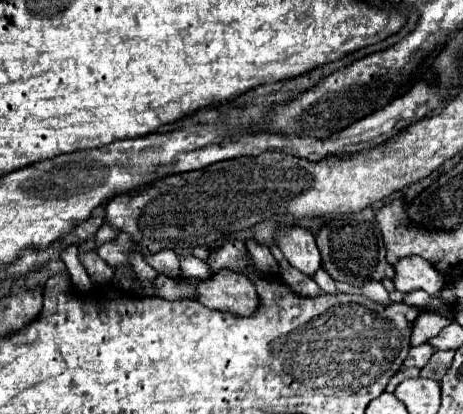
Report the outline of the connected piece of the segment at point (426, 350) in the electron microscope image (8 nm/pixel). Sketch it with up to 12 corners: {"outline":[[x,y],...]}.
{"outline":[[411,347],[405,359],[407,367],[425,367],[435,347]]}

